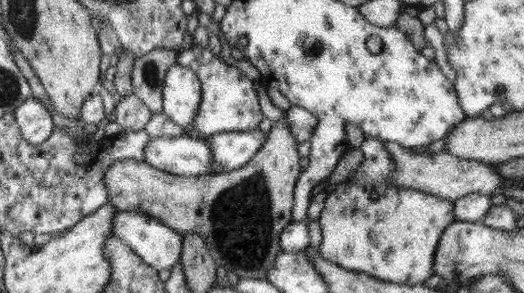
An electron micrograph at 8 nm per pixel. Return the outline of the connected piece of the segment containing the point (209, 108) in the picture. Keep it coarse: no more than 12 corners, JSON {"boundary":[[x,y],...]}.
{"boundary":[[209,47],[177,49],[201,81],[202,136],[255,130],[254,83]]}

